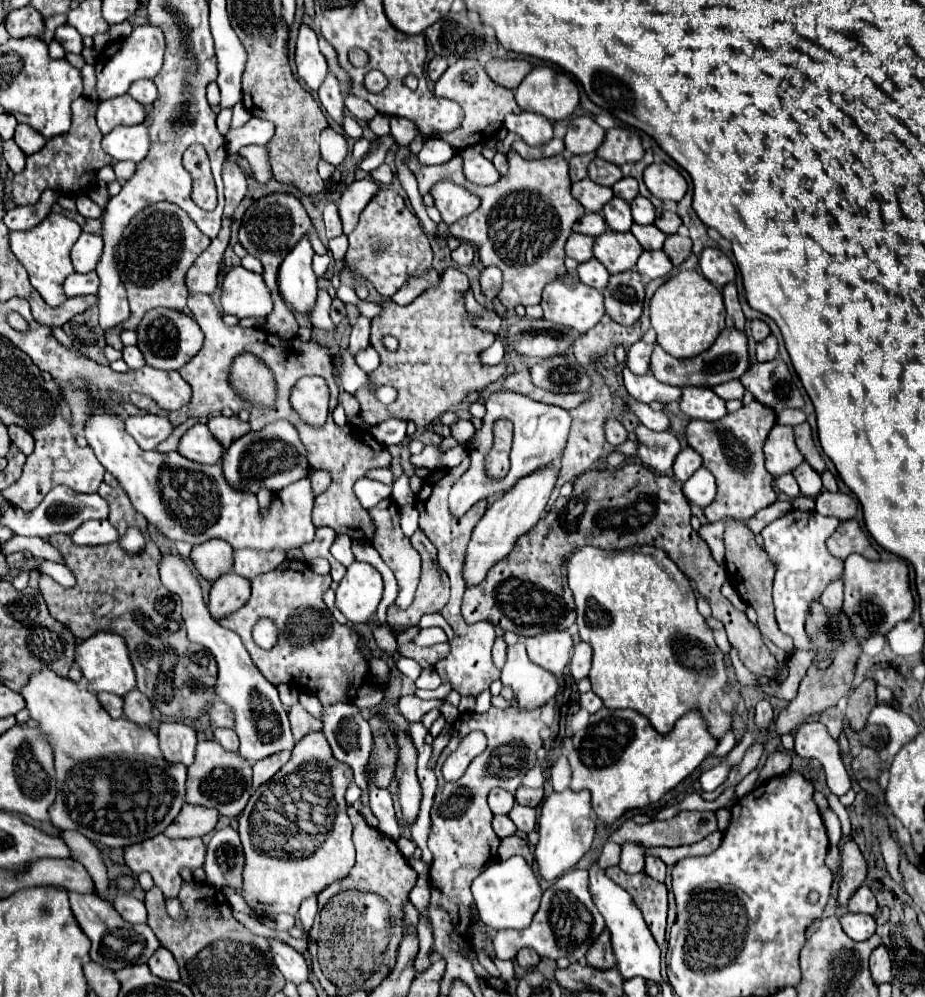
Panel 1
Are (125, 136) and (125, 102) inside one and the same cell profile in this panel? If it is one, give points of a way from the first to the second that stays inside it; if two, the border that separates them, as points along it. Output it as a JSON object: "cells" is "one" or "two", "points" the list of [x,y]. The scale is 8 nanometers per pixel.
{"cells":"two","points":[[104,136],[108,135],[115,127],[143,124]]}

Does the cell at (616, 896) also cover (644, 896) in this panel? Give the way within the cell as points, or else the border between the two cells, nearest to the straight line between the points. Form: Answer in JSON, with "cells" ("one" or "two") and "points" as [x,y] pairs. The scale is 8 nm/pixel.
{"cells":"two","points":[[605,870],[605,875],[611,881],[617,883],[617,885],[623,887],[635,900],[653,935]]}

